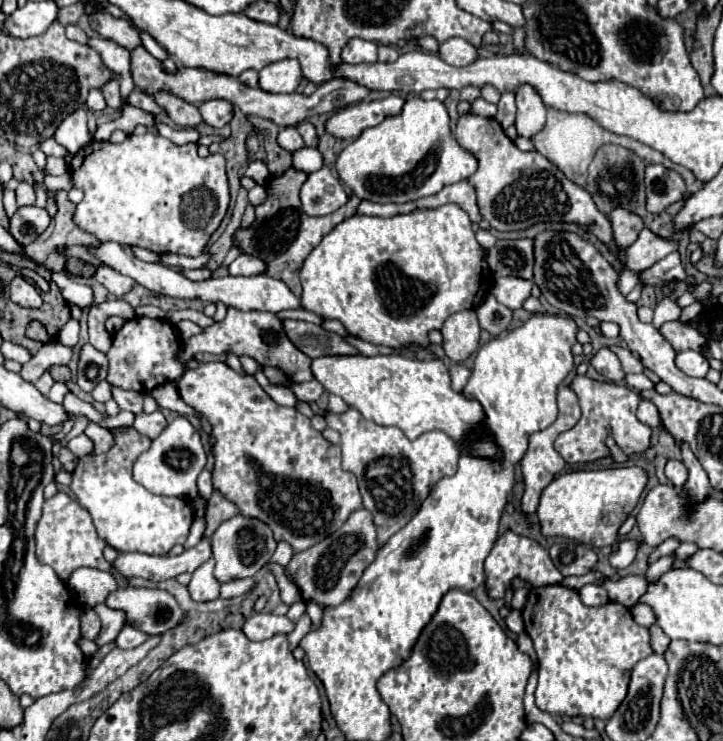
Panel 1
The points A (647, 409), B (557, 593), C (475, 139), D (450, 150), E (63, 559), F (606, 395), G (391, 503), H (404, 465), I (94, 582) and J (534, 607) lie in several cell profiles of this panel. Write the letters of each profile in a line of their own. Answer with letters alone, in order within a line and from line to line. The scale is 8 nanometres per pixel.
A
B J
C
D
E
F
G H
I

